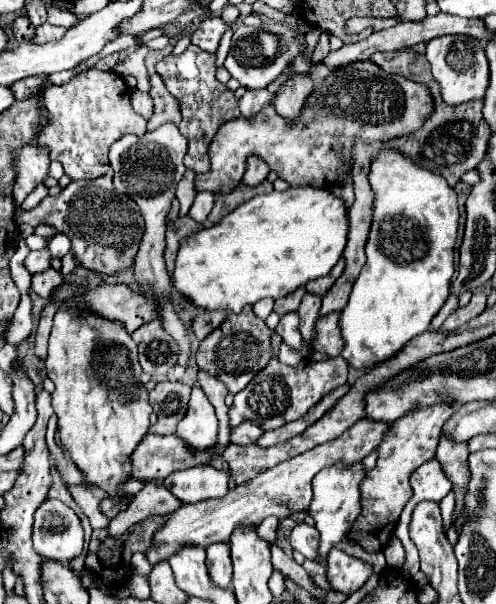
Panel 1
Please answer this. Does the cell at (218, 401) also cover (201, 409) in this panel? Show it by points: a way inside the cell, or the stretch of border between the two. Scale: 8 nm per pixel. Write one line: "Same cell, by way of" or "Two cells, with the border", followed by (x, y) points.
Two cells, with the border (198, 388), (204, 389), (206, 396), (208, 396), (208, 398), (211, 400), (211, 403), (214, 405), (216, 416), (219, 420), (219, 432), (216, 446)

